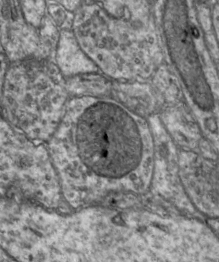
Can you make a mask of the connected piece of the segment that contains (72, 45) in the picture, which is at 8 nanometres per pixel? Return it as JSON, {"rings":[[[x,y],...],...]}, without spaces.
{"rings":[[[61,29],[53,61],[65,78],[100,72],[99,67],[81,50],[72,30]]]}

